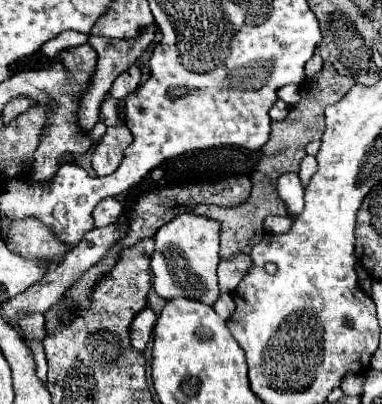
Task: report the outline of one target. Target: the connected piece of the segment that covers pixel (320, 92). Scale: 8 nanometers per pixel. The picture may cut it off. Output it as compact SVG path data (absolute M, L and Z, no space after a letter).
M324 61L322 71L318 71L316 75L308 77L302 83L300 101L294 107L290 107L286 119L280 123L272 123L270 141L262 147L260 163L256 167L256 173L252 175L252 195L248 197L248 201L240 207L230 207L230 209L222 209L216 205L204 205L204 203L192 209L194 215L202 215L202 217L208 217L220 223L220 259L230 259L236 253L250 255L252 247L264 237L264 229L262 229L264 217L288 215L286 203L280 199L276 191L276 179L282 173L298 171L300 161L306 157L306 151L304 151L306 145L310 141L318 141L324 133L324 109L332 103L338 103L352 89L352 85L354 85L352 77L340 75L330 63Z

